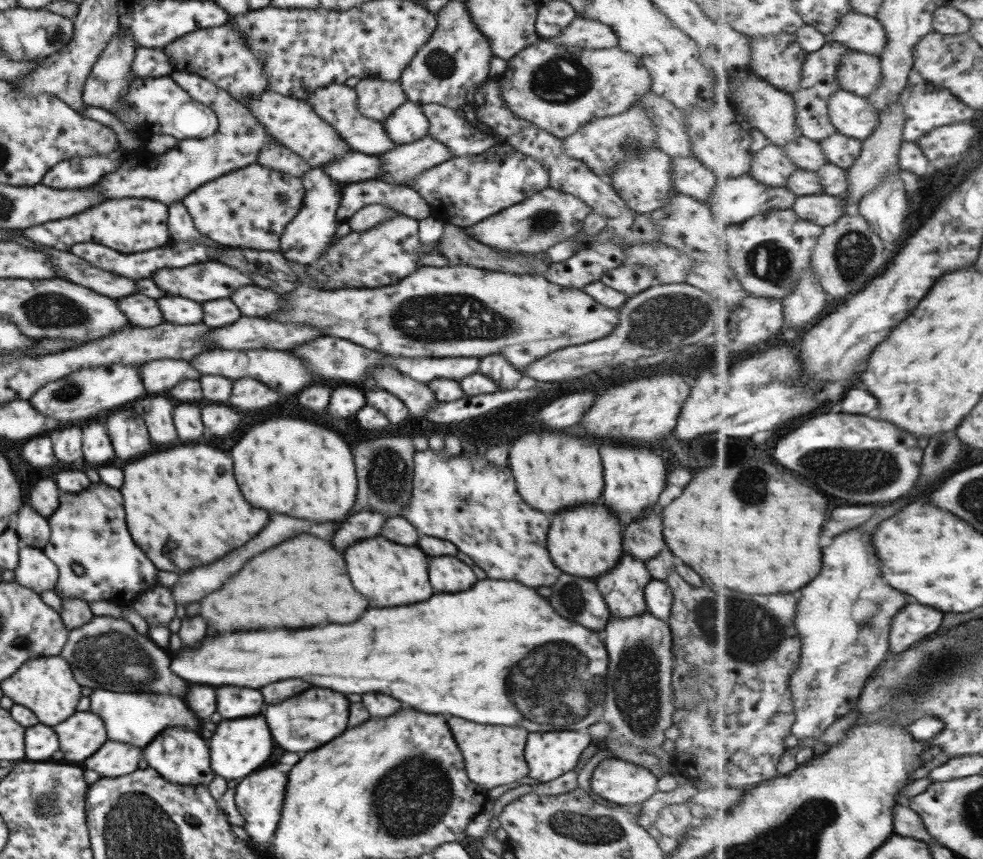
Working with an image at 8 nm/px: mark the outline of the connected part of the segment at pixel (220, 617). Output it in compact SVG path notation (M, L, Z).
M297 534L245 562L219 590L201 600L199 616L215 632L309 628L317 624L353 622L367 608L347 578L345 562L329 542L309 534Z

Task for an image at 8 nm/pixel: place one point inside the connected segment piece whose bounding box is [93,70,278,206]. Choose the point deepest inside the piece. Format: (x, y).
(238, 138)

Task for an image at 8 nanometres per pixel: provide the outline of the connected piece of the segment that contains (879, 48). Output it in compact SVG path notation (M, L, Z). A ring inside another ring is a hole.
M857 11L840 16L839 24L826 35L829 43L842 42L848 48L879 58L888 41L887 31L877 17Z

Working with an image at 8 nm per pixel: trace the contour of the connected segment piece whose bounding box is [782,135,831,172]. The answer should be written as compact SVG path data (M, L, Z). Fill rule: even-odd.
M801 135L796 141L789 141L782 149L786 155L798 166L799 169L817 172L828 162L819 141Z

